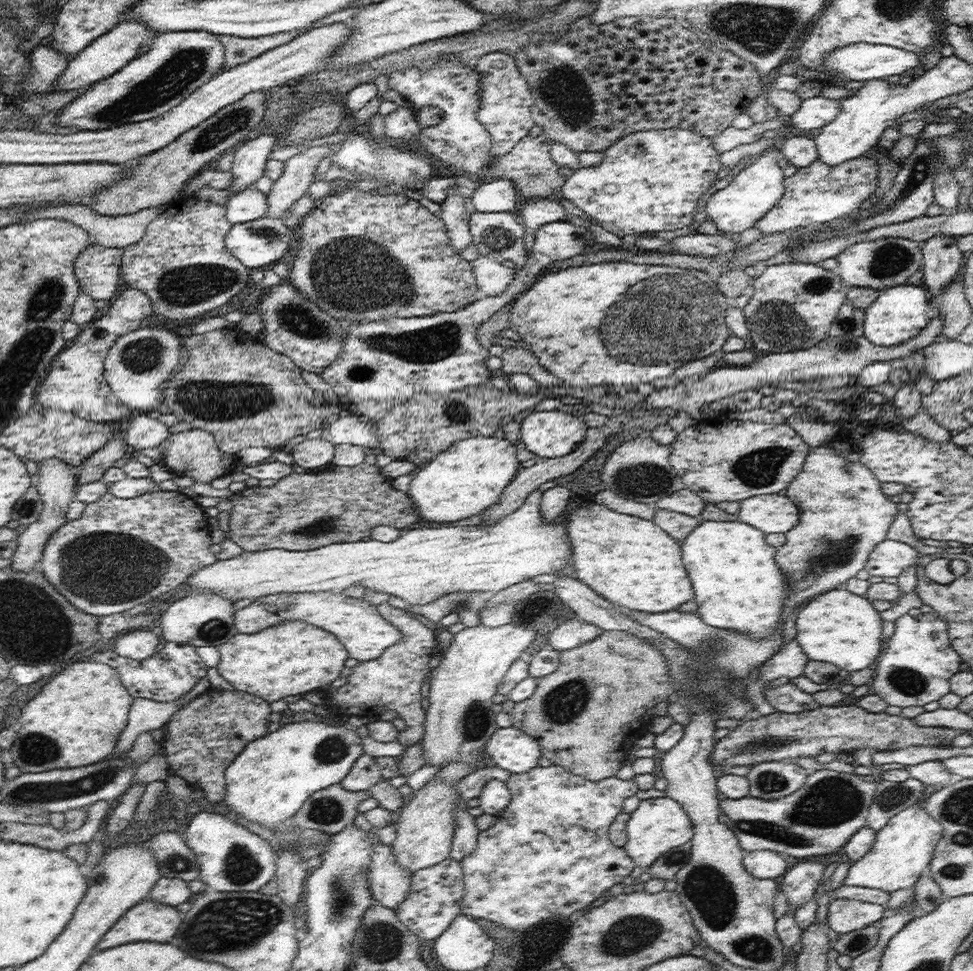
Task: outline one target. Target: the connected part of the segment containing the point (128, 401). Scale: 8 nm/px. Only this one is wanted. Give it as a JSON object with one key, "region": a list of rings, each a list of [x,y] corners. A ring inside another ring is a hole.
{"region":[[[160,326],[140,327],[120,335],[110,347],[103,364],[103,375],[118,401],[134,413],[159,409],[164,398],[159,390],[160,384],[178,366],[183,342],[184,338],[178,333]]]}

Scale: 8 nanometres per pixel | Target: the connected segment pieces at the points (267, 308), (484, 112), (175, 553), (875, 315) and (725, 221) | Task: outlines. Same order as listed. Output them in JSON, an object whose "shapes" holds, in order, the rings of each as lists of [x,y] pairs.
{"shapes":[[[[282,281],[279,285],[274,285],[270,289],[270,293],[268,291],[268,296],[262,296],[257,304],[257,310],[263,314],[265,327],[262,333],[265,335],[266,346],[280,354],[285,354],[302,371],[315,372],[321,375],[325,368],[331,362],[334,362],[334,359],[340,354],[348,324],[322,310],[318,304],[312,302],[302,291],[296,290],[290,281]]],[[[492,52],[482,55],[474,66],[480,74],[481,106],[479,106],[478,120],[487,128],[493,140],[491,155],[502,156],[510,152],[528,131],[535,125],[531,106],[530,85],[520,74],[516,60],[504,52]]],[[[154,490],[152,492],[141,494],[137,497],[120,497],[114,496],[110,491],[103,494],[96,502],[86,505],[82,515],[78,520],[67,522],[47,540],[42,558],[39,560],[41,571],[47,576],[47,579],[63,594],[78,610],[88,614],[103,617],[122,613],[129,608],[145,602],[157,602],[164,594],[170,590],[185,583],[187,578],[198,569],[210,566],[217,561],[217,555],[210,551],[210,545],[213,544],[211,539],[211,524],[207,519],[203,507],[196,503],[191,496],[181,493],[180,491],[163,491]]],[[[898,285],[881,291],[878,298],[865,308],[863,335],[876,346],[892,346],[921,333],[929,325],[931,318],[926,315],[929,296],[922,285]]],[[[778,145],[763,152],[749,162],[747,167],[736,173],[735,178],[722,190],[712,194],[705,205],[705,213],[717,226],[717,230],[724,233],[741,233],[752,228],[769,210],[782,198],[784,194],[783,169],[778,161],[784,153]]]]}

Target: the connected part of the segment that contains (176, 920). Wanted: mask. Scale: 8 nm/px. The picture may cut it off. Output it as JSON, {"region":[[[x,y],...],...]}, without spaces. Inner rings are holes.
{"region":[[[147,898],[125,912],[110,932],[98,942],[98,950],[114,948],[126,942],[158,940],[170,942],[182,924],[182,913],[176,906],[152,901]]]}

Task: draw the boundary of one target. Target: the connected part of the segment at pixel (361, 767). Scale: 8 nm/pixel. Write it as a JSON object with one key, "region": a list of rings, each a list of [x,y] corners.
{"region":[[[364,753],[356,759],[350,772],[340,783],[350,792],[360,792],[370,790],[380,779],[382,776],[374,757]]]}

